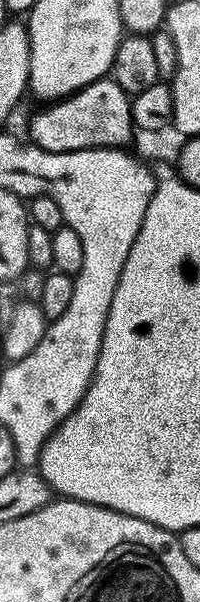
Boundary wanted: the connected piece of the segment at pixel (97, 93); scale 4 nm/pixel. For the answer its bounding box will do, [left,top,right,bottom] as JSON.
[29,77,133,153]

